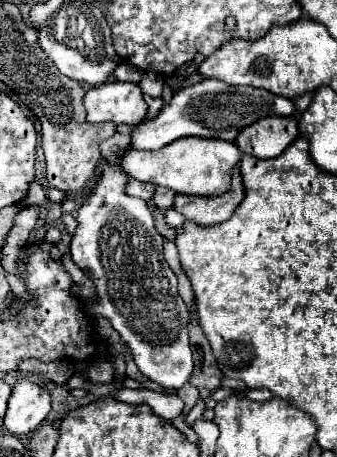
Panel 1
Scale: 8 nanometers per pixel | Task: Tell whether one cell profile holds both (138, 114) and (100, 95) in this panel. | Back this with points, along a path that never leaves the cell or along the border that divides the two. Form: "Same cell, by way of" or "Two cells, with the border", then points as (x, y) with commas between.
Same cell, by way of (120, 99), (113, 93)

